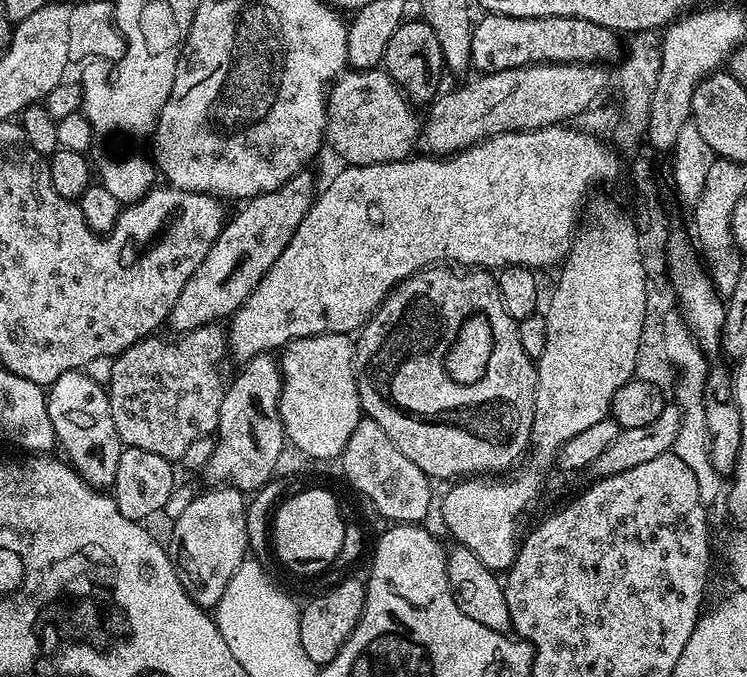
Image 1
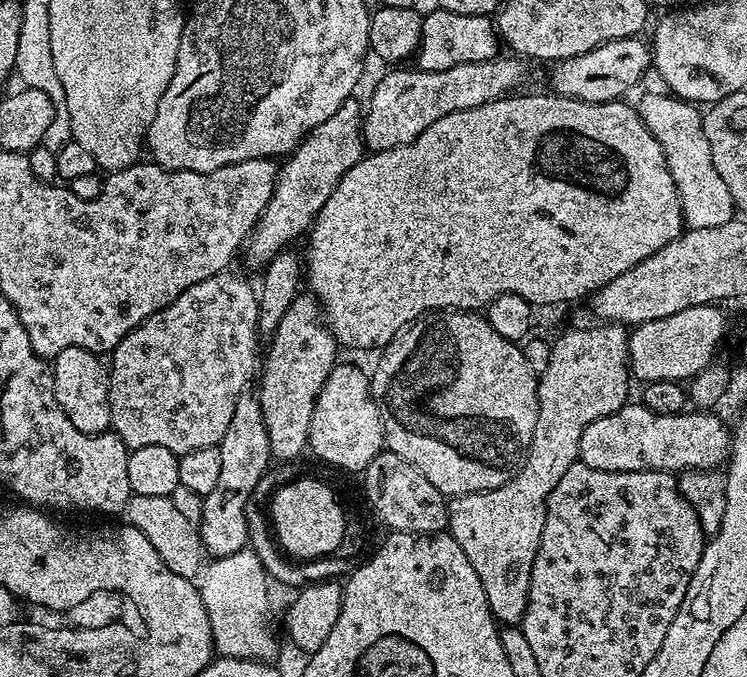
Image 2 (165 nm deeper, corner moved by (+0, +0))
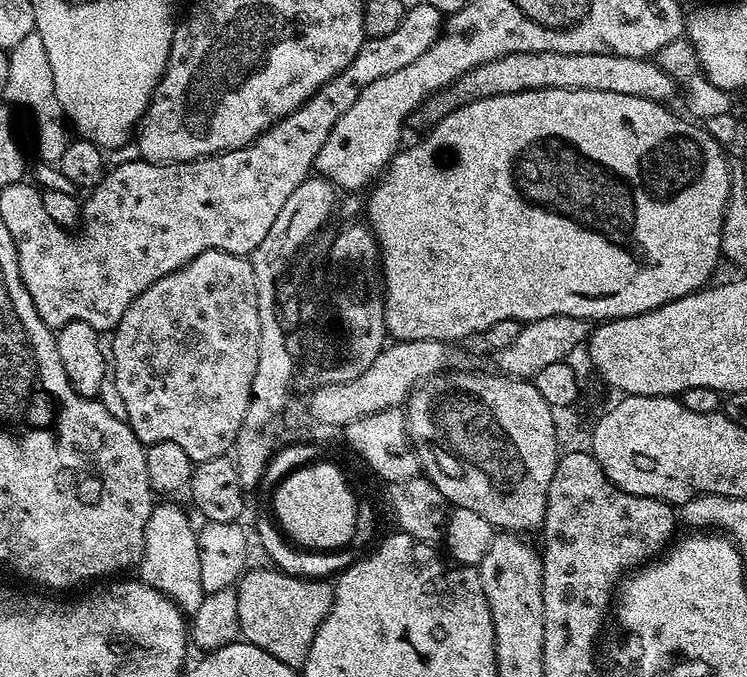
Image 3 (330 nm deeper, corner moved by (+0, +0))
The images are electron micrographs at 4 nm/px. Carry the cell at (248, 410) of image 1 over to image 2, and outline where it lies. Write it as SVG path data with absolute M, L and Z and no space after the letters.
M297 294L270 340L272 345L265 356L263 353L262 371L258 376L266 434L270 438L272 456L277 461L296 462L308 448L310 418L314 418L314 406L322 386L338 363L338 345L322 319L320 304L311 294Z

